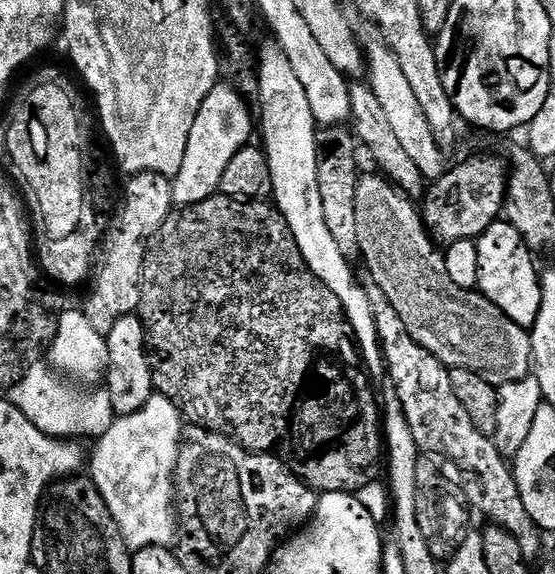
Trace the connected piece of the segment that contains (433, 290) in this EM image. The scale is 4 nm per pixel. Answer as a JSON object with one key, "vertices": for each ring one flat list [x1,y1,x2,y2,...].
{"vertices":[[363,174,356,185,356,237,361,262,366,262,365,270,370,271,376,285,384,289,384,297,388,297,392,309,400,313,404,329,408,329,415,341,424,345,424,349,428,349,428,353,435,355,443,365,448,368,472,369,495,385,520,381,531,374,534,354,530,344,530,331,516,325,516,321,512,321,496,305,492,305,492,301,488,301,488,297,484,297,481,291,460,289,460,285,456,285,456,281,448,277,446,256,439,244,426,232,419,208,390,179,381,174]]}

